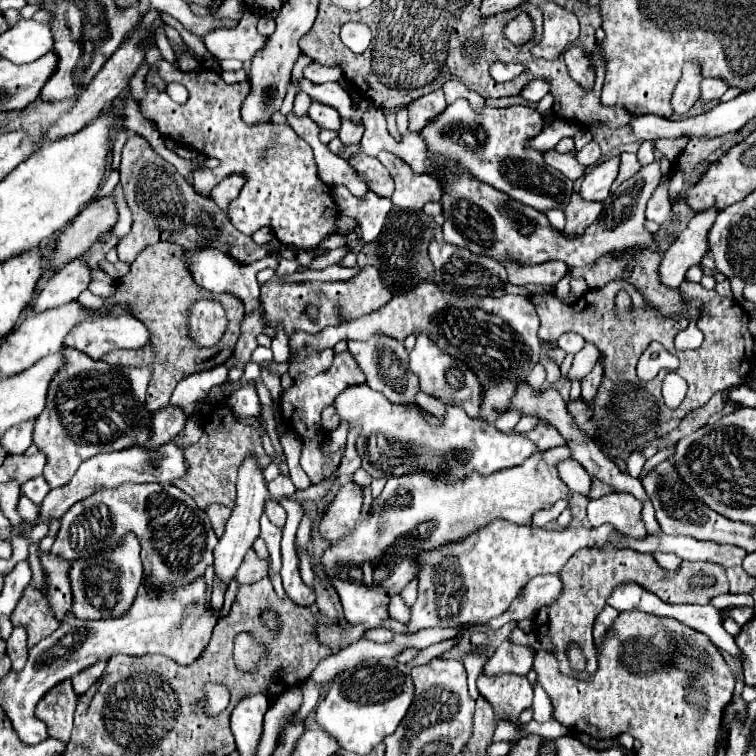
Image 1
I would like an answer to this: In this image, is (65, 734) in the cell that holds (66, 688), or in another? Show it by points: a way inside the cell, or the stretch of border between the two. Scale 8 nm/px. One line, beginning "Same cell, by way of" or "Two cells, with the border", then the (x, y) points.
Same cell, by way of (70, 699)

